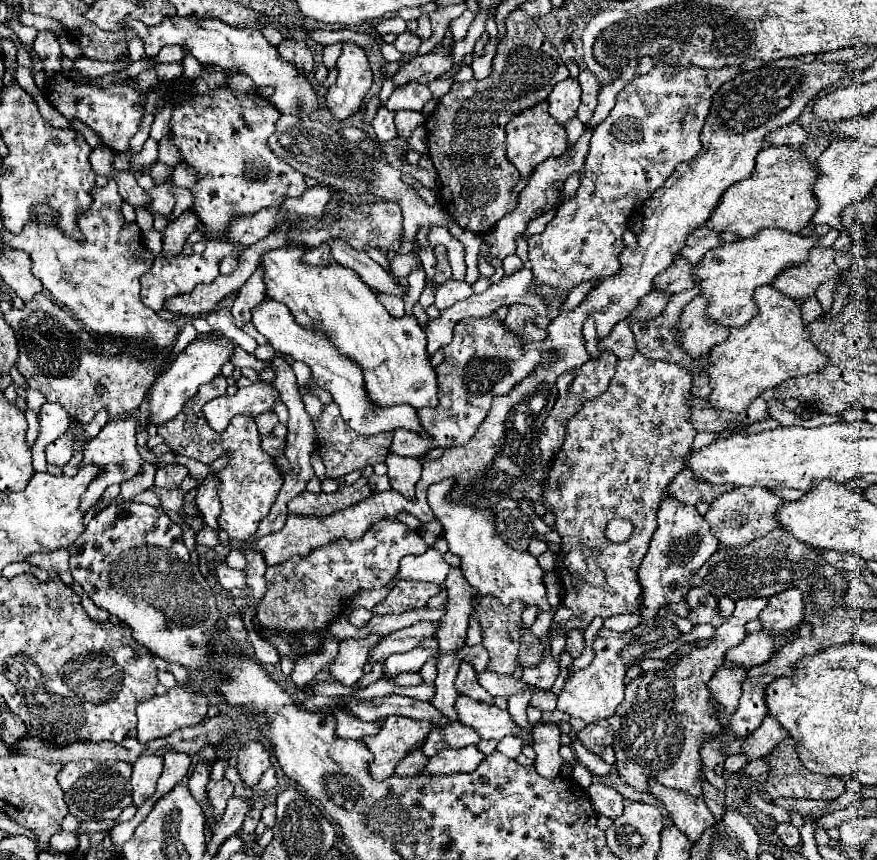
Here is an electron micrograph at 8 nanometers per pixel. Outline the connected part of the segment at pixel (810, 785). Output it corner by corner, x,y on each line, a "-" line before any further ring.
790,738
782,740
774,748
768,764
770,764
770,774
768,774
768,780
764,784
764,790
772,800
776,800
776,798
810,798
810,800
824,798
824,800
834,800
845,792
845,785
840,777
818,774
802,768
802,762
798,760
798,756
794,752
794,740
790,740

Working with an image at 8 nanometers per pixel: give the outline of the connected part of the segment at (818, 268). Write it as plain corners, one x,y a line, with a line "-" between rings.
816,246
806,264
788,268
774,280
774,288
792,298
810,298
818,286
832,280
832,248

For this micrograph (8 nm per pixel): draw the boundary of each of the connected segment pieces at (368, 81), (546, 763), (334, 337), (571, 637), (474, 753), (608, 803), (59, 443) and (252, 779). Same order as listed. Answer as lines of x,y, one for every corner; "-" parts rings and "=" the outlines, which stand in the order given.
344,42
336,66
338,80
328,88
326,104
336,120
344,120
356,110
360,110
372,86
372,68
366,58
366,52
354,42
=
538,722
532,730
534,736
534,752
536,752
536,770
544,778
554,778
560,774
560,766
564,760
558,754
560,748
560,726
558,724
548,724
548,722
=
304,246
298,248
276,248
262,256
262,266
266,270
264,282
266,282
266,294
272,300
284,302
292,316
296,318
298,326
310,328
314,332
322,332
322,336
332,340
332,346
350,358
354,364
362,368
364,384
368,392
368,400
374,406
388,408
396,404
410,404
412,408
436,408
438,406
438,384
436,384
436,372
430,364
430,358
426,354
426,334
418,320
414,316
402,316
392,318
386,308
378,302
376,294
358,278
356,272
350,268
340,266
338,262
330,262
330,266
308,266
302,264
=
574,630
574,632
568,634
566,650
568,650
574,658
582,654
582,650
584,650
584,638
582,638
582,632
580,632
580,630
=
476,746
442,750
428,760
426,770
434,776
448,776
458,772
474,772
486,756
=
590,784
588,786
588,796
596,808
598,814
608,816
608,818
618,818
622,814
622,796
614,788
606,784
=
62,434
58,440
54,440
52,444
48,444
46,448
46,458
48,458
48,464
54,464
54,466
66,466
72,458
72,436
=
250,740
238,752
238,774
244,780
244,786
252,786
260,776
270,768
272,752
258,740

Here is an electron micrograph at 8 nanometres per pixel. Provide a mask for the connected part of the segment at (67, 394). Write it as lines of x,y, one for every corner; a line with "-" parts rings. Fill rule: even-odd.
45,293
25,302
22,310
4,314
4,318
20,340
20,356
16,366
28,386
32,390
40,390
48,402
64,406
66,412
80,424
88,424
102,408
106,408
112,418
136,410
154,382
152,360
138,360
130,354
108,356
106,360
100,342
66,312
60,312
60,306
-
98,382
102,382
104,394
96,394

